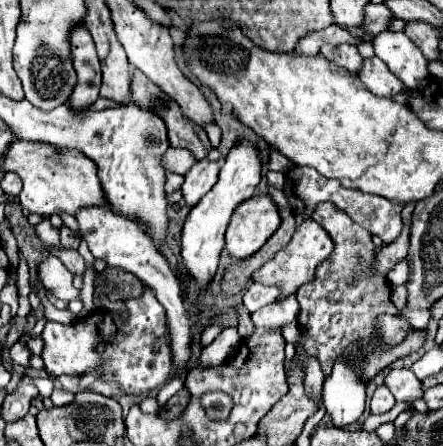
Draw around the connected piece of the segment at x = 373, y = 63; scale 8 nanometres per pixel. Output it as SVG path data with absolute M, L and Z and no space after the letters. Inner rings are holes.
M370 58L364 60L362 70L358 72L358 78L362 80L362 84L374 92L376 96L386 96L392 98L396 94L400 94L404 90L404 84L390 72L390 68L386 68L386 64L380 58Z

